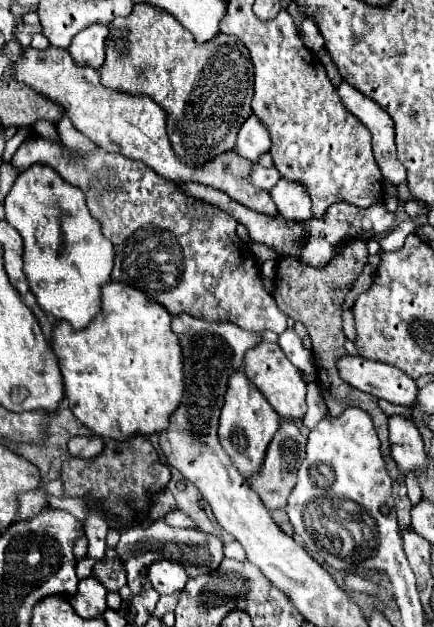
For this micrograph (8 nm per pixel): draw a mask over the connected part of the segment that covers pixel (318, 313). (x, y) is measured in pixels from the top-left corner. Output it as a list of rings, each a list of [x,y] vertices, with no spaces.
[[[360,239],[348,241],[344,245],[342,253],[336,255],[324,269],[314,269],[310,265],[304,265],[294,257],[280,257],[272,295],[278,303],[278,307],[288,317],[292,317],[294,321],[300,321],[308,329],[308,335],[312,339],[312,351],[314,351],[318,381],[320,381],[324,401],[328,405],[328,413],[332,417],[336,417],[338,413],[342,413],[346,407],[352,407],[352,405],[364,409],[374,421],[374,427],[376,427],[376,431],[380,435],[380,441],[382,441],[384,455],[390,455],[388,417],[378,407],[378,399],[368,395],[368,393],[360,393],[358,389],[352,389],[352,385],[348,385],[336,373],[336,361],[340,357],[348,355],[346,349],[344,349],[346,335],[342,331],[342,303],[346,299],[346,293],[354,287],[358,275],[362,273],[364,265],[366,265],[366,259],[368,259],[368,249],[366,249],[366,243],[360,241]]]

